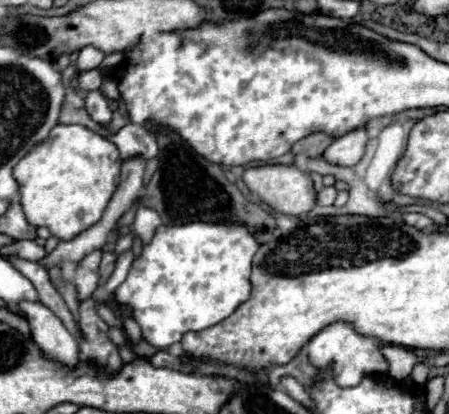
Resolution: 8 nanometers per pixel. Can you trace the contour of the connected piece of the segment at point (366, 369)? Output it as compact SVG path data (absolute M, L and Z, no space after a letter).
M334 323L322 329L316 337L312 337L306 345L306 353L310 363L324 371L330 369L332 377L340 387L356 387L364 377L374 377L374 375L386 375L388 373L388 361L380 353L380 347L376 345L374 339L362 337L354 331L352 325L348 323Z

